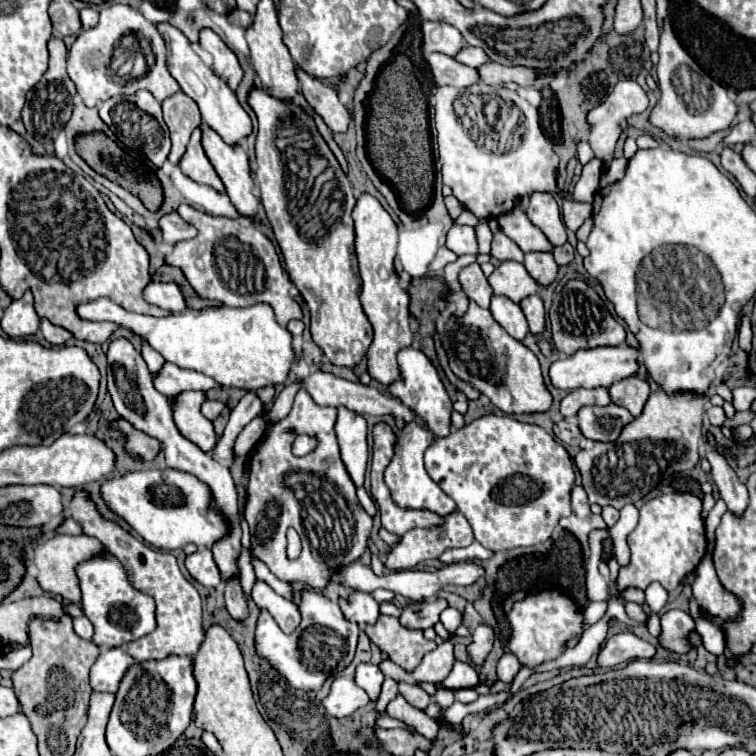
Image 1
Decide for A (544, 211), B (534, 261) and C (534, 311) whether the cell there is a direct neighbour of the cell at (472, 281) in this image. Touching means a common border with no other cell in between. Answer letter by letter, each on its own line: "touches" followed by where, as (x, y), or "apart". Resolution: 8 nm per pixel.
A: apart
B: apart
C: apart

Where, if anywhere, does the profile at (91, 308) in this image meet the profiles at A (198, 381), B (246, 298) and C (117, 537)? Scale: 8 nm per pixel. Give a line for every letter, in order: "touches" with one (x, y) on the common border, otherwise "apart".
A: touches (195, 370)
B: touches (255, 304)
C: apart

